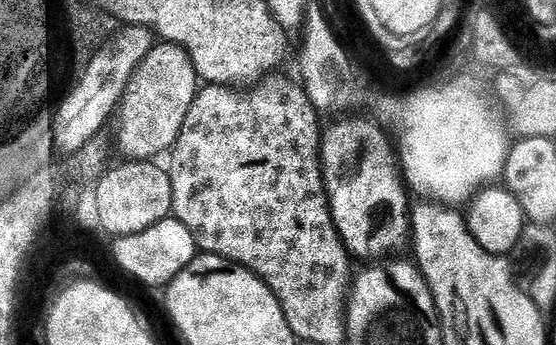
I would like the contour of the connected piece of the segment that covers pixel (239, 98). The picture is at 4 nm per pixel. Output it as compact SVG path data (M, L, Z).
M207 85L204 86L202 90L200 90L199 94L195 96L189 117L185 121L183 131L179 135L179 141L173 148L173 156L175 155L175 160L172 161L171 167L169 166L171 184L173 185L173 201L171 202L171 209L174 218L180 219L185 226L192 231L195 235L196 244L198 244L202 250L204 247L209 254L220 255L221 258L227 259L223 261L230 261L232 264L241 267L248 267L254 275L258 275L259 278L263 280L263 283L267 287L271 283L271 279L275 279L275 281L273 281L273 283L275 283L275 287L271 290L271 292L276 294L279 291L289 291L289 289L287 289L287 287L289 287L289 285L287 285L287 283L289 283L289 281L287 281L287 275L289 275L289 271L293 269L293 265L299 265L299 261L303 261L303 263L311 263L311 257L299 257L299 255L303 255L303 253L319 253L319 251L341 251L343 238L339 236L339 230L335 227L335 218L331 215L331 201L327 197L327 185L323 182L323 168L321 166L321 158L319 159L319 147L321 147L321 140L319 138L319 121L313 105L310 104L309 97L302 89L296 89L292 95L279 95L279 91L275 87L254 87L255 86L252 86L250 89L236 89L231 85Z

